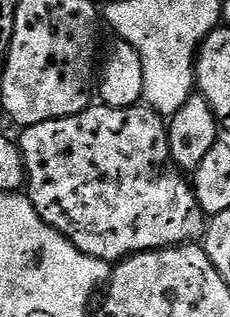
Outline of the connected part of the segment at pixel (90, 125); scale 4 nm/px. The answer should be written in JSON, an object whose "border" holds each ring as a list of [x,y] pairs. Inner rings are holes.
{"border":[[[99,103],[97,106],[85,108],[80,114],[72,114],[71,116],[56,118],[39,124],[27,124],[21,129],[21,132],[22,136],[19,135],[17,141],[26,167],[25,191],[30,197],[36,214],[40,214],[40,218],[44,223],[55,228],[64,238],[71,240],[84,254],[107,262],[121,262],[127,256],[135,256],[137,252],[177,248],[180,244],[193,244],[203,239],[208,227],[208,217],[206,213],[200,210],[200,206],[196,202],[191,181],[184,178],[183,173],[174,165],[174,159],[168,146],[167,121],[150,108],[145,106],[109,108],[107,104]]]}

